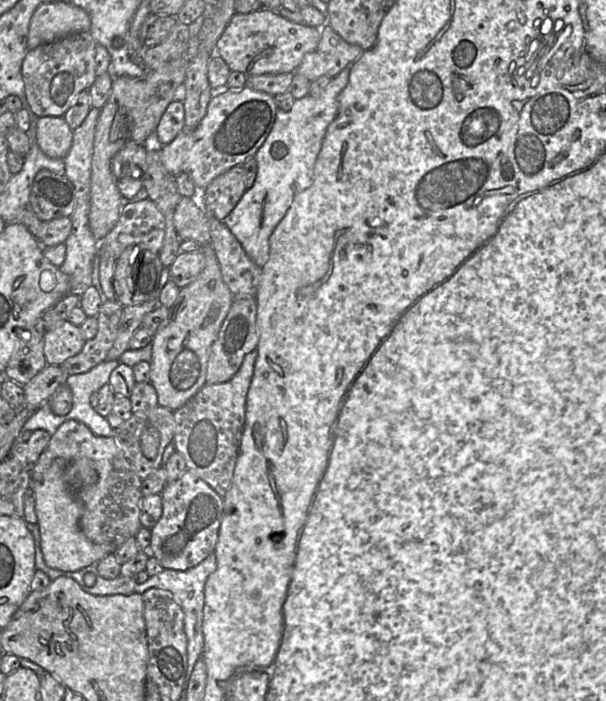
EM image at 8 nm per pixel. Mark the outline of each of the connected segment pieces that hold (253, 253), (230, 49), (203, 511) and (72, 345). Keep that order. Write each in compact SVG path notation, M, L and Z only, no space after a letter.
M349 64L336 77L332 78L319 97L307 95L301 99L295 99L293 107L289 111L284 111L277 107L274 125L266 140L255 154L258 165L255 182L251 188L245 191L234 209L222 220L241 243L249 258L260 268L269 259L269 239L271 234L287 213L295 197L313 183L316 159L321 150L328 126L338 115L338 97L348 84L352 68L353 64Z
M261 8L246 14L236 12L216 42L216 53L224 59L231 71L243 72L247 76L295 73L303 57L314 51L321 39L321 28L292 22L279 15L277 11Z
M189 469L180 479L167 483L161 497L162 516L151 529L149 553L164 569L188 570L215 553L223 516L223 497Z
M69 321L54 330L46 331L44 356L47 365L60 366L67 359L77 355L86 341L81 327Z

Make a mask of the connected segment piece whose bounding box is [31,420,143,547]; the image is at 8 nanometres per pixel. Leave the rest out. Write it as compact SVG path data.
M76 420L64 422L39 457L31 471L31 479L42 481L45 471L56 458L63 458L67 462L65 481L81 501L80 527L89 540L120 547L127 539L136 537L142 527L142 480L114 437L95 435L85 424Z

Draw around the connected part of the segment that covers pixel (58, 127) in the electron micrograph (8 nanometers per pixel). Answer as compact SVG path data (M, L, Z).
M39 117L36 122L35 140L48 157L64 159L72 145L73 130L64 117Z

